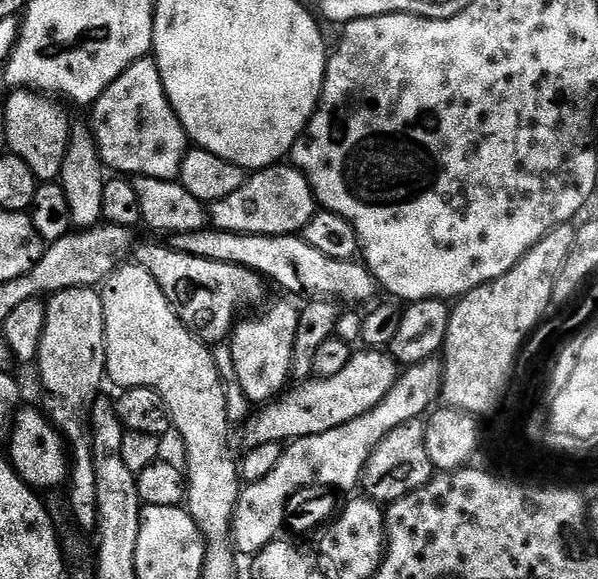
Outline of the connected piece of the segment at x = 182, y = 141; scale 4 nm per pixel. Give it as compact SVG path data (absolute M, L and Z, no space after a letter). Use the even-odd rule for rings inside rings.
M147 57L136 61L120 77L116 77L116 81L112 81L112 85L108 85L108 89L104 89L104 93L93 103L92 111L94 111L92 134L94 142L98 145L98 156L109 170L110 167L114 170L111 172L121 173L126 177L147 175L150 179L166 179L165 181L178 179L182 158L186 156L188 150L188 136L177 113L174 112L173 105L168 101L158 65L153 58Z

